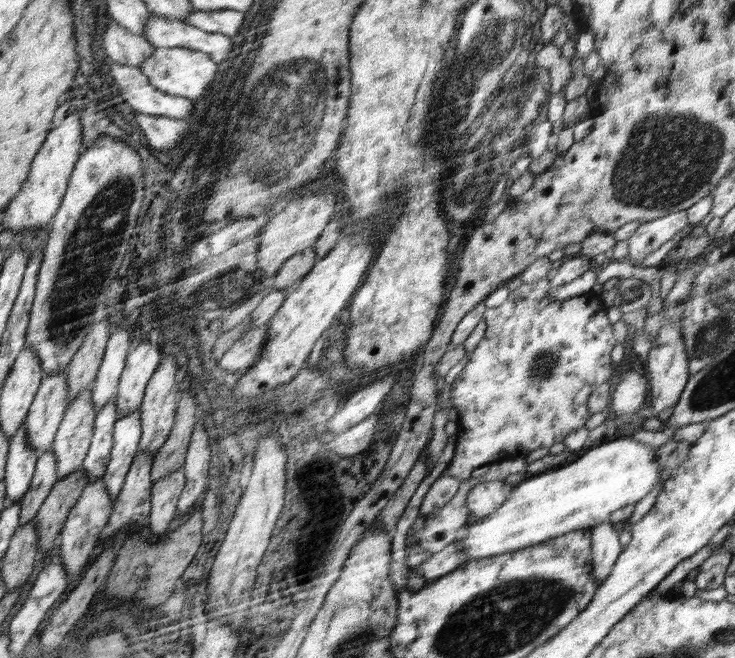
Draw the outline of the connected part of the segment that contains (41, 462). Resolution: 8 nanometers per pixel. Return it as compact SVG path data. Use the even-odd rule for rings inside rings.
M50 446L50 449L44 455L38 457L35 464L32 487L28 495L21 502L23 504L21 526L33 522L38 509L42 506L48 494L52 491L54 484L58 481L56 469L56 457L54 457L53 446Z

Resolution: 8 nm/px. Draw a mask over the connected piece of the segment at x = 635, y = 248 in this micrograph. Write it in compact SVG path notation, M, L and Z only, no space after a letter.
M686 211L675 212L641 223L638 230L626 242L628 244L628 258L637 262L643 261L646 256L656 252L662 244L672 240L678 232L682 232L688 224Z

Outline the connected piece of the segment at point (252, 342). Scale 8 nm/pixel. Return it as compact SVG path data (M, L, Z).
M267 324L248 330L219 358L217 366L231 372L252 366L260 356L266 333Z

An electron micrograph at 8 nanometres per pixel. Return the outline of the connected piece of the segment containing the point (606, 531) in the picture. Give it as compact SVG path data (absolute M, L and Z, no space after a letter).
M609 520L589 531L592 534L592 573L599 585L610 574L624 548L618 540L619 533Z

